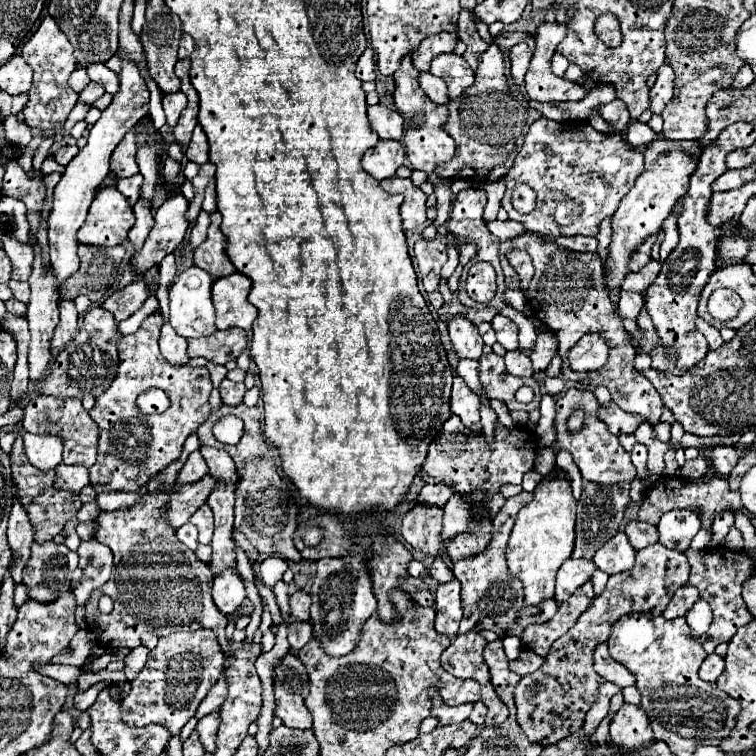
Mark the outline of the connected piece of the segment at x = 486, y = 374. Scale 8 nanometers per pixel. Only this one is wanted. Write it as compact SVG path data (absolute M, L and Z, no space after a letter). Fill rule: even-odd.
M488 353L488 355L482 355L480 361L478 361L478 373L480 373L480 381L486 389L486 395L488 399L500 399L506 403L506 407L512 411L512 409L524 409L524 411L532 411L532 409L538 409L540 407L540 385L532 377L514 377L506 371L504 367L504 359L498 357L496 353ZM523 385L532 387L534 391L534 399L530 403L518 403L514 399L514 393L520 389Z

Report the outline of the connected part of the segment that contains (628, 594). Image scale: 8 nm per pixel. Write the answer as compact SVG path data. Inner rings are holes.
M654 543L636 553L636 561L630 571L610 577L602 595L598 595L588 611L580 615L576 625L552 643L542 667L538 667L532 675L524 675L514 689L516 721L530 743L554 745L558 739L564 739L582 727L588 709L598 697L598 687L604 683L602 677L592 669L594 649L608 639L610 627L622 615L634 611L650 613L654 617L662 615L676 589L686 585L688 575L690 565L686 563L684 553Z

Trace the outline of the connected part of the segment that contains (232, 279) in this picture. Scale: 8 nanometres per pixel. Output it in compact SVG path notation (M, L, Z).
M234 273L216 279L212 285L212 303L215 310L215 325L219 330L240 327L244 331L252 329L258 315L256 307L248 303L250 281L242 273Z

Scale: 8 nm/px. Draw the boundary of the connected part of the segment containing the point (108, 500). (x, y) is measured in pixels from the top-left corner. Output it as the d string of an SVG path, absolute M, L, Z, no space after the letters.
M142 489L140 493L138 491L106 491L106 493L100 493L96 499L98 499L98 505L102 509L108 509L108 511L114 511L114 509L126 509L126 507L132 507L134 501L142 495L142 493L150 493L152 489Z

